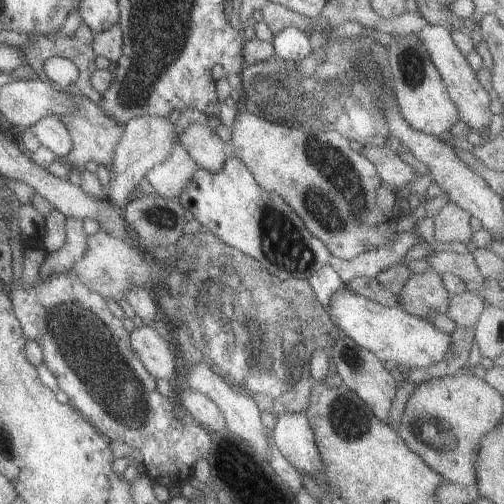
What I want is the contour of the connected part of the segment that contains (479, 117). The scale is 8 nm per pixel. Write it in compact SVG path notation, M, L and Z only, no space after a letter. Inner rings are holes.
M427 24L421 32L417 32L417 38L425 46L433 66L437 68L437 72L439 72L445 88L447 88L447 96L457 108L459 120L469 128L469 132L477 132L477 130L485 132L485 128L491 124L491 118L493 118L493 114L489 112L489 102L491 100L489 100L487 92L483 90L483 86L477 82L477 76L475 76L475 70L471 70L471 64L467 64L465 56L461 56L461 52L453 46L449 34L451 32L445 26Z

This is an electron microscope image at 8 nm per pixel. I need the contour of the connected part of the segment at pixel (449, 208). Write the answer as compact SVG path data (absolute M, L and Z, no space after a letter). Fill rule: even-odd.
M447 202L441 208L441 212L437 212L433 218L433 238L437 240L437 244L449 244L449 242L467 244L473 234L469 218L471 218L469 212Z

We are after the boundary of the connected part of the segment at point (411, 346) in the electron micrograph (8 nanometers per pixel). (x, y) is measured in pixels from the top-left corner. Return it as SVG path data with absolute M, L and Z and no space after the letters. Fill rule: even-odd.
M347 288L337 290L329 300L329 316L331 322L341 328L345 338L351 338L361 348L373 352L375 358L381 362L395 362L403 368L427 368L437 362L443 362L451 350L451 336L447 332L441 332L431 324L427 318L419 318L415 314L409 314L399 304L389 308L381 306L377 302L371 302L355 292L349 292Z

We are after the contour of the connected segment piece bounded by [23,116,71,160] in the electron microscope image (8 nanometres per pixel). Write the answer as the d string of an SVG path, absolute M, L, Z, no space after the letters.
M57 116L37 120L35 124L23 128L23 134L33 134L39 146L51 150L59 160L63 160L71 152L71 138Z

